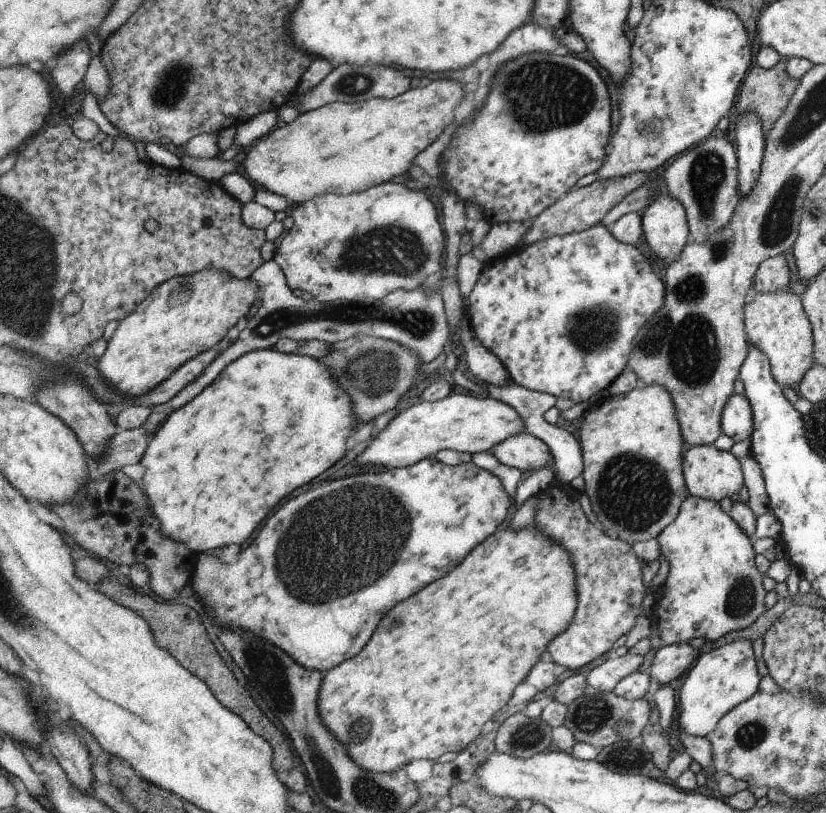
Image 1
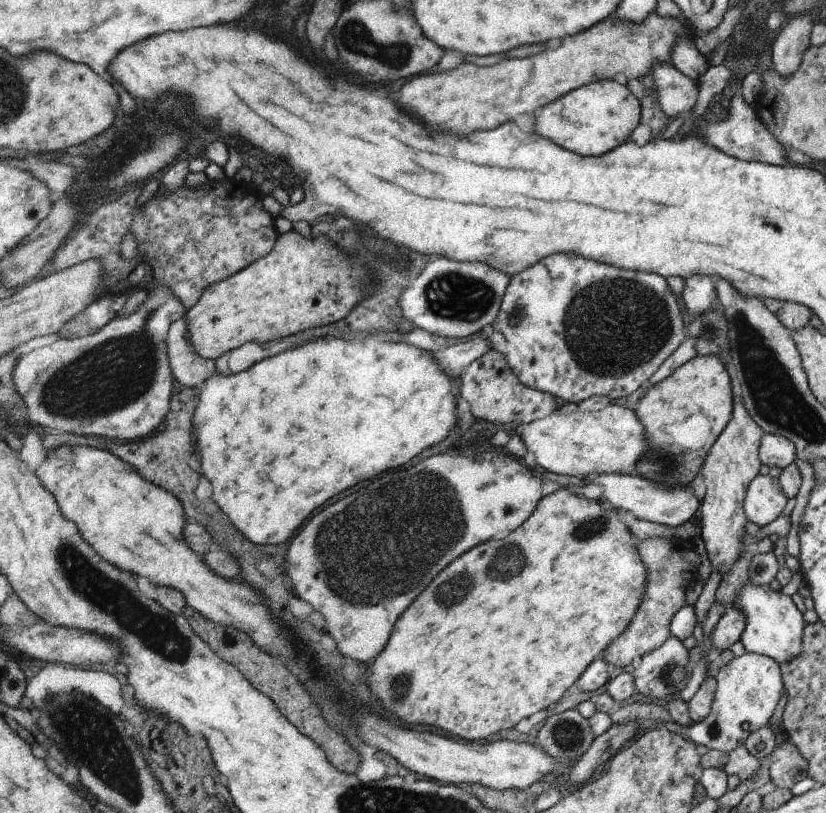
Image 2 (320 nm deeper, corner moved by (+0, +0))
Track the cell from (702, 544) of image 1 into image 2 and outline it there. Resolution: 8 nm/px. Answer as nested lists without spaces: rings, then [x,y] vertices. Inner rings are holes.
[[[749,580],[731,606],[742,609],[747,616],[739,641],[746,652],[766,655],[781,663],[790,663],[803,652],[803,635],[807,626],[802,612],[789,595],[769,590],[769,586],[756,586]]]

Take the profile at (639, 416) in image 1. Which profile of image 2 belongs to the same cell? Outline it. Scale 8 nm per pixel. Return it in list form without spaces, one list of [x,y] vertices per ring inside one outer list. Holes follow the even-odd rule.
[[[715,354],[696,355],[662,382],[650,386],[636,409],[637,417],[645,426],[647,450],[637,467],[636,475],[644,475],[665,485],[687,485],[706,462],[715,442],[733,418],[731,374],[721,358]]]

